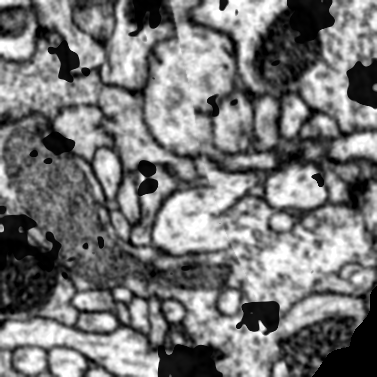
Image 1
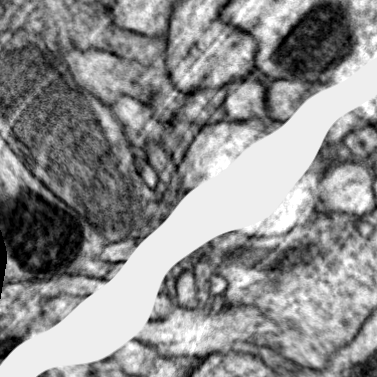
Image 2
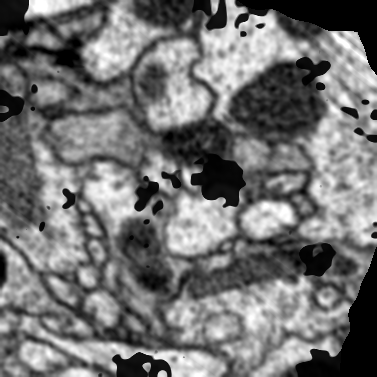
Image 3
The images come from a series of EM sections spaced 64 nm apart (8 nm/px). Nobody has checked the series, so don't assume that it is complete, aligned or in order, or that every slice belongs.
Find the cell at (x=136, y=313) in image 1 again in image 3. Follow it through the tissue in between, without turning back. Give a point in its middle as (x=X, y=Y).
(x=102, y=307)

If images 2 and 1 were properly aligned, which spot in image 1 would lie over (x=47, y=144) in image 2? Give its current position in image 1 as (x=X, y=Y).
(x=48, y=209)

